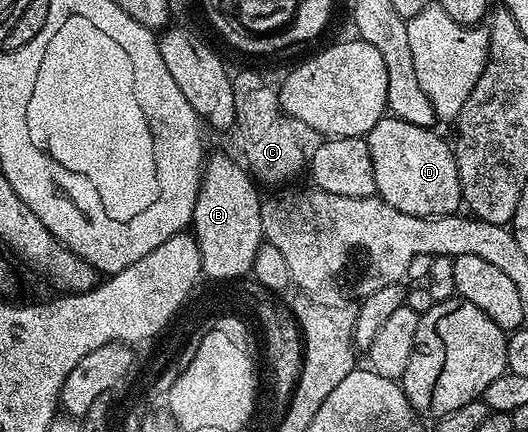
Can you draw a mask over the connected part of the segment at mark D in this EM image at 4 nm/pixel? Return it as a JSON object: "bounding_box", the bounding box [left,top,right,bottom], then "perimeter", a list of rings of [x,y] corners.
{"bounding_box":[367,114,462,216],"perimeter":[[[388,114],[379,120],[367,134],[370,146],[370,162],[374,162],[374,182],[376,195],[385,200],[394,209],[415,216],[455,216],[461,211],[462,197],[456,154],[451,143],[448,144],[432,128],[414,126],[410,122],[400,120]]]}

